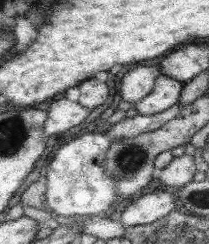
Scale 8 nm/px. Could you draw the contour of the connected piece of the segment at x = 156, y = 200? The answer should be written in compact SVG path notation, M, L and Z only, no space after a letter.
M157 191L146 194L132 203L123 211L120 225L129 228L144 224L151 224L163 219L179 208L179 203L171 193Z

